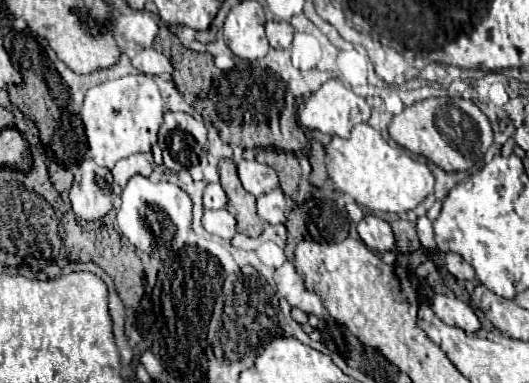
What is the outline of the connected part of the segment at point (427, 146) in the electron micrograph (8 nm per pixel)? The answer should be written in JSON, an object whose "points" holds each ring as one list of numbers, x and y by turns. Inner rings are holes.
{"points":[[444,97,424,99,406,107,388,127,390,137,404,149,426,157,444,171,468,171,480,163,486,149,492,145,494,133,488,117,470,99]]}

